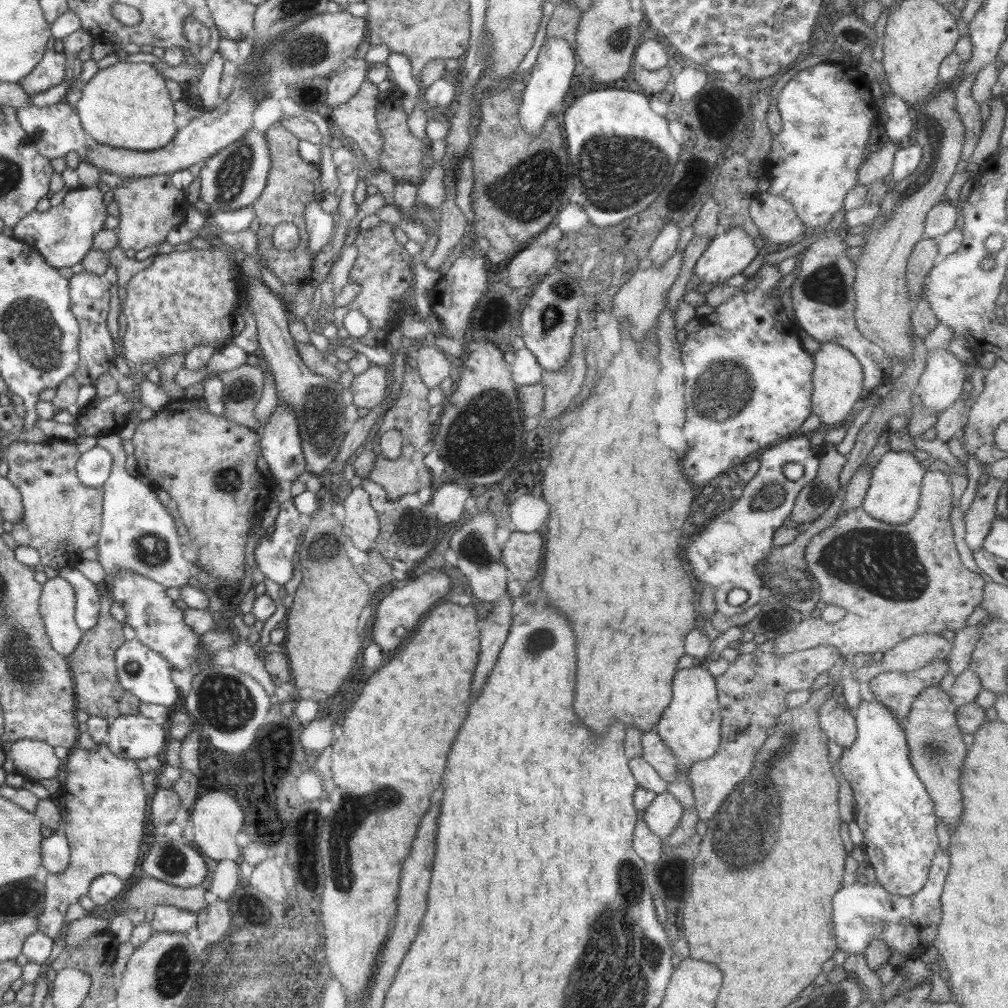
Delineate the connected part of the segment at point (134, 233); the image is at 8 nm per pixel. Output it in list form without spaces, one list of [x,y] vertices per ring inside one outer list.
[[[158,175],[144,178],[128,178],[114,188],[114,201],[118,203],[119,225],[117,237],[119,247],[124,251],[132,248],[139,251],[156,246],[167,240],[170,230],[182,224],[186,212],[190,208],[184,190],[174,188],[170,175]]]

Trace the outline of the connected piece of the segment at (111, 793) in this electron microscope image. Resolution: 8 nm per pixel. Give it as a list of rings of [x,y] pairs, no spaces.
[[[97,744],[94,750],[88,751],[74,747],[68,756],[68,775],[66,783],[61,785],[62,798],[66,800],[68,815],[64,826],[67,843],[70,849],[70,862],[67,869],[58,874],[49,873],[45,884],[45,906],[42,914],[37,917],[37,930],[46,934],[51,939],[56,938],[63,927],[64,917],[70,904],[78,901],[80,896],[89,893],[90,883],[104,873],[117,876],[125,882],[138,873],[138,858],[140,858],[140,842],[142,842],[142,830],[146,820],[146,806],[150,801],[148,792],[142,785],[143,773],[136,766],[136,761],[116,757],[108,744]]]

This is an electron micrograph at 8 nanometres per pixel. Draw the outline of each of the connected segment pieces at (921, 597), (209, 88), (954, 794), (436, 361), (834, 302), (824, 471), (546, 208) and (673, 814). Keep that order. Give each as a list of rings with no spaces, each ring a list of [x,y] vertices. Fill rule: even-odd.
[[[926,470],[923,476],[923,481],[921,484],[921,497],[919,500],[919,508],[914,513],[914,516],[905,523],[885,523],[873,516],[870,516],[862,507],[855,508],[854,510],[847,510],[843,512],[832,526],[829,526],[826,530],[821,533],[815,534],[805,548],[805,561],[807,562],[809,568],[809,578],[814,578],[814,580],[819,584],[819,591],[822,600],[822,604],[835,604],[841,606],[846,610],[846,615],[838,623],[827,623],[823,621],[820,617],[810,617],[809,620],[801,621],[796,628],[777,636],[772,644],[776,645],[773,648],[775,654],[788,654],[790,652],[796,652],[798,650],[806,650],[808,648],[816,647],[819,645],[834,646],[837,648],[839,655],[845,658],[847,655],[859,655],[859,654],[872,654],[880,652],[882,654],[888,652],[892,648],[896,647],[900,642],[906,640],[910,636],[916,634],[932,633],[940,635],[944,631],[958,631],[964,627],[966,621],[968,621],[968,616],[972,615],[975,610],[975,606],[981,604],[983,599],[983,588],[985,585],[984,579],[982,579],[982,574],[978,572],[973,572],[968,568],[964,567],[960,561],[958,551],[956,550],[954,544],[952,523],[949,521],[949,516],[952,510],[952,487],[950,483],[950,477],[940,471],[940,470]]]
[[[217,50],[210,60],[204,65],[203,71],[197,82],[198,94],[202,100],[202,108],[211,110],[217,106],[220,101],[219,84],[223,69],[227,67],[228,62]]]
[[[939,685],[930,686],[920,692],[919,696],[914,699],[906,722],[903,724],[911,765],[932,799],[938,820],[944,821],[949,828],[954,828],[963,815],[963,796],[960,794],[961,768],[968,754],[968,746],[963,741],[963,734],[974,734],[985,720],[985,710],[976,701],[957,707],[949,694]]]
[[[422,345],[413,350],[413,359],[417,362],[417,375],[421,379],[421,386],[436,388],[442,380],[446,380],[453,370],[451,358],[435,347]]]
[[[841,236],[823,237],[806,248],[798,261],[798,275],[792,284],[792,304],[798,327],[822,343],[838,343],[860,361],[864,372],[866,393],[875,393],[879,384],[890,382],[892,362],[888,355],[858,330],[855,323],[855,261],[846,254],[847,246]]]
[[[834,445],[824,447],[817,477],[798,493],[788,523],[806,526],[830,506],[840,488],[839,476],[846,461],[847,455],[838,453]]]
[[[514,85],[502,89],[499,93],[487,92],[479,98],[478,112],[475,114],[472,129],[473,141],[470,142],[465,155],[472,159],[474,169],[474,188],[472,188],[471,196],[474,222],[478,224],[478,226],[474,224],[475,231],[478,236],[489,240],[490,246],[485,251],[484,257],[492,264],[498,264],[508,257],[512,258],[530,244],[531,238],[536,238],[542,230],[547,229],[546,226],[554,220],[554,216],[558,214],[562,206],[560,198],[554,198],[554,196],[558,196],[560,190],[564,190],[566,184],[570,182],[568,154],[558,128],[558,124],[562,124],[560,115],[551,116],[542,127],[540,135],[528,135],[519,119],[519,103],[522,98],[519,88]]]
[[[666,790],[657,794],[650,806],[646,807],[642,820],[654,834],[666,840],[679,825],[684,811],[678,799]]]

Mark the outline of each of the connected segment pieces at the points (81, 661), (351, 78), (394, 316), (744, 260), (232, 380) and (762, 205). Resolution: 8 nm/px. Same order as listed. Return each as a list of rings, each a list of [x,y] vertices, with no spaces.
[[[102,590],[101,608],[96,626],[84,632],[82,641],[71,656],[67,657],[71,674],[73,675],[75,705],[89,715],[105,719],[115,719],[123,714],[139,714],[140,699],[122,689],[118,683],[118,672],[115,667],[116,650],[127,640],[123,634],[123,624],[110,614],[110,606],[115,600],[110,592]]]
[[[354,59],[354,63],[344,72],[331,74],[327,86],[326,104],[336,108],[354,96],[360,85],[367,80],[366,69],[369,63],[364,59]]]
[[[385,221],[377,227],[360,230],[353,245],[358,249],[358,256],[349,271],[349,276],[362,288],[349,305],[334,309],[334,323],[339,336],[347,338],[348,333],[344,328],[343,318],[351,310],[358,310],[370,322],[368,334],[360,338],[362,344],[384,347],[388,340],[389,330],[400,325],[402,321],[401,302],[405,294],[412,291],[412,284],[415,281],[412,267],[415,259],[409,255],[404,245],[397,243],[392,226]]]
[[[741,227],[722,230],[709,242],[694,267],[701,287],[724,285],[735,274],[742,273],[758,255],[759,242]]]
[[[247,363],[232,370],[218,372],[217,378],[221,383],[226,409],[222,416],[258,432],[261,425],[254,417],[254,410],[262,396],[266,375],[267,372],[261,366]]]
[[[768,191],[757,192],[750,202],[749,214],[761,232],[761,240],[770,240],[772,249],[805,237],[805,224],[794,212],[792,204],[778,195]]]

